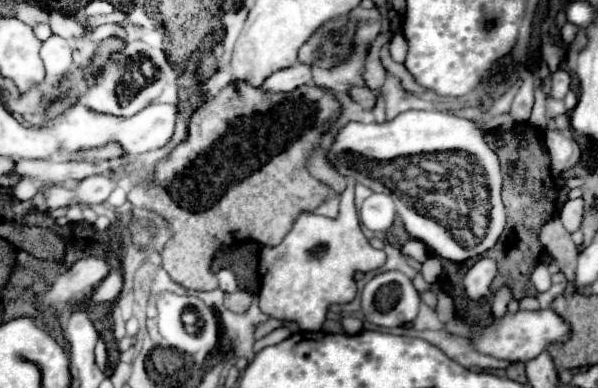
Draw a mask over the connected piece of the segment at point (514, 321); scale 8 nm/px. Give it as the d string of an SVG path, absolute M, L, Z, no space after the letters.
M550 309L544 311L518 311L516 315L504 315L502 319L494 319L492 325L484 329L484 333L474 335L474 347L486 355L506 359L506 361L528 361L538 357L550 343L564 341L568 337L568 325Z

